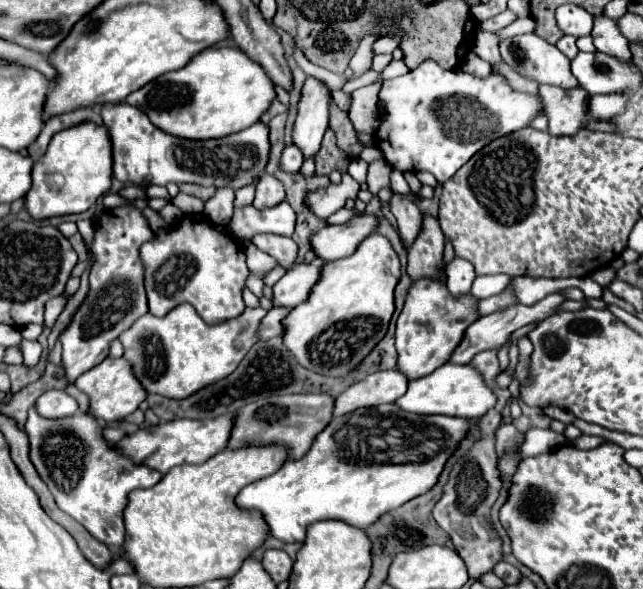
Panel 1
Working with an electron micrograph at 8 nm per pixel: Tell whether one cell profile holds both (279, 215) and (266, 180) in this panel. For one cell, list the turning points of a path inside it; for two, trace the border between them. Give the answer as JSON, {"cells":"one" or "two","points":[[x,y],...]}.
{"cells":"two","points":[[252,205],[255,208],[257,208],[257,210],[265,210],[266,208],[273,208],[274,206],[280,204],[280,202],[285,201]]}

